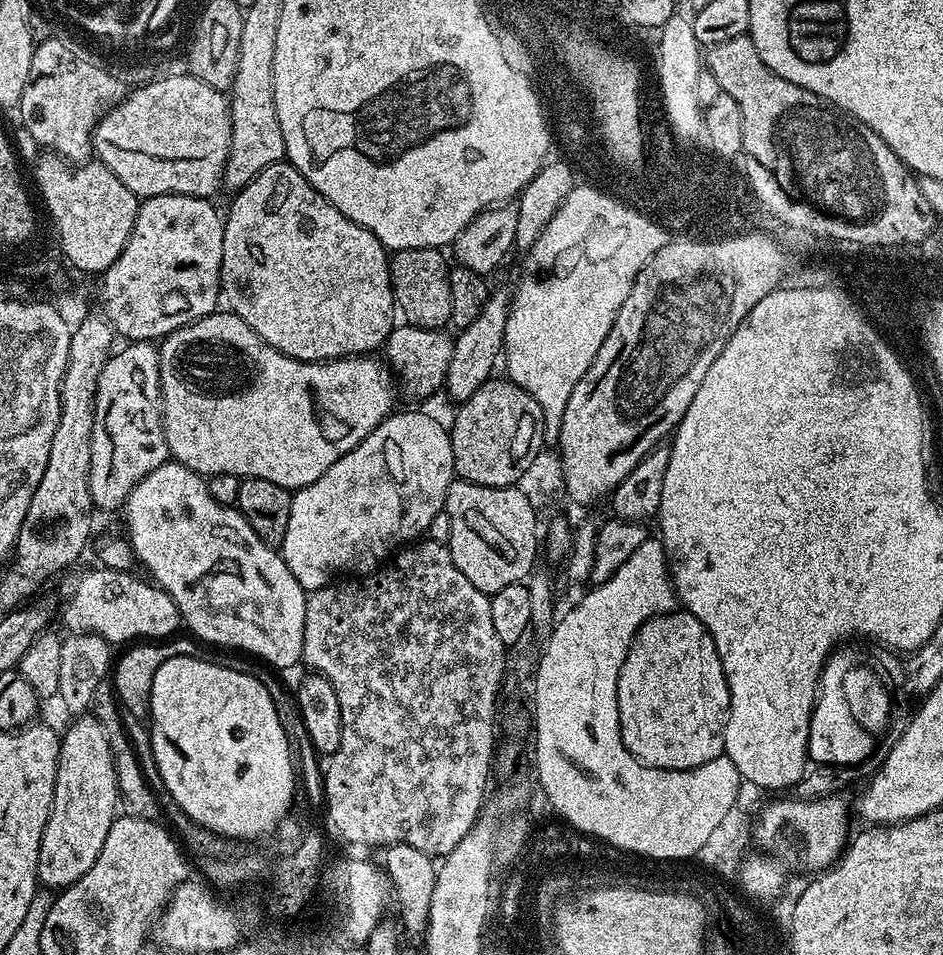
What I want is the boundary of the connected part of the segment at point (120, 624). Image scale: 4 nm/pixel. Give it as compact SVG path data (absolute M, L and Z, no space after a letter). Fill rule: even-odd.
M95 567L77 578L64 604L64 624L69 633L98 634L113 646L124 646L129 642L156 642L171 637L172 631L181 627L178 606L163 588L147 579L139 580L132 572Z

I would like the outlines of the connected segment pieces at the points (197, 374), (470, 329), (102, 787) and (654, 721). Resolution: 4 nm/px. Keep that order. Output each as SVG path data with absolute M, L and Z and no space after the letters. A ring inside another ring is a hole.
M217 310L210 315L196 320L193 324L182 326L174 330L169 336L159 341L158 351L160 354L160 407L164 421L164 437L168 443L168 455L175 463L186 466L192 472L198 472L207 478L218 474L234 474L241 478L253 476L254 478L266 478L266 482L274 482L278 486L289 490L310 486L338 458L342 458L347 452L352 452L367 438L387 416L392 415L396 400L397 385L394 383L393 373L387 363L379 364L372 354L362 356L346 356L342 360L326 360L317 362L314 360L295 360L289 356L283 356L274 346L270 346L242 318L238 318L231 310Z
M493 287L489 291L486 298L486 306L482 306L482 314L478 314L478 318L474 318L474 322L470 322L470 326L459 329L455 333L452 345L454 346L454 354L450 358L450 370L446 370L446 378L444 379L443 391L448 392L448 396L455 402L463 402L470 398L470 394L474 394L474 390L478 390L478 386L482 386L487 380L493 379L494 372L492 367L495 366L496 360L501 359L504 351L504 339L506 338L506 318L508 310L512 307L512 292L509 289Z
M91 714L75 717L71 722L73 724L60 736L52 809L38 850L36 879L48 890L70 887L94 866L98 854L102 854L112 821L118 815L116 771L108 733Z
M677 610L648 619L636 631L618 676L619 732L636 760L658 769L694 769L723 755L729 686L712 635L689 612Z

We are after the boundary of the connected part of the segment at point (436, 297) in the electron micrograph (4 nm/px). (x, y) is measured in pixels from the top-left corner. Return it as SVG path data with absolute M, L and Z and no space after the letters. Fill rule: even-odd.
M411 248L401 252L392 252L388 261L390 282L392 283L392 297L396 299L399 315L407 323L419 328L443 329L450 321L450 260L438 248Z

